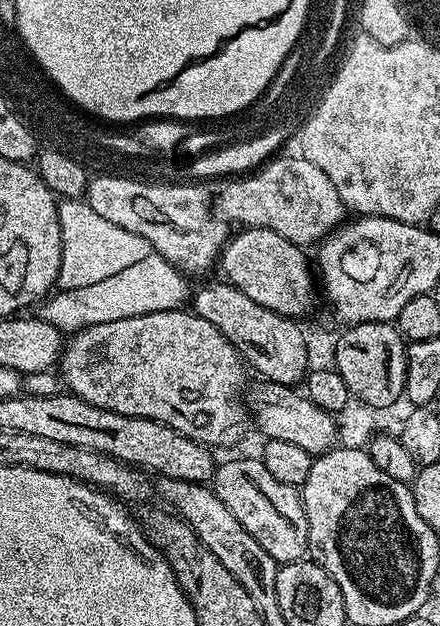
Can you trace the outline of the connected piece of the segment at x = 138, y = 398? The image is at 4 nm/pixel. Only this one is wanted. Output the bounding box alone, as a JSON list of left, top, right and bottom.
[60,310,248,446]

